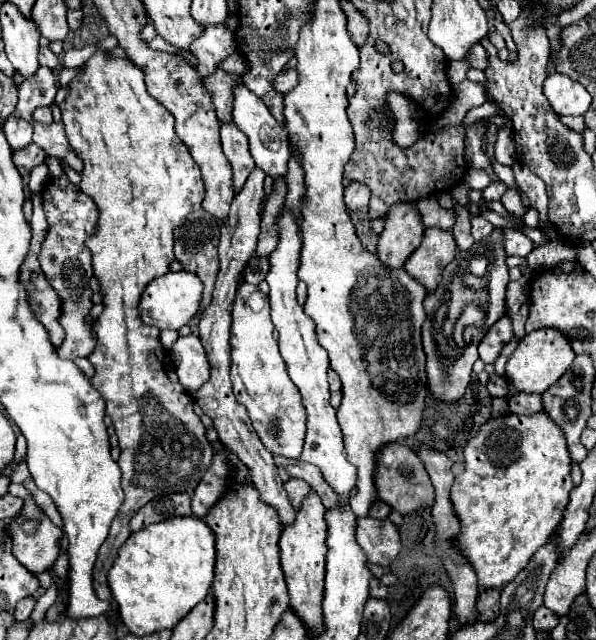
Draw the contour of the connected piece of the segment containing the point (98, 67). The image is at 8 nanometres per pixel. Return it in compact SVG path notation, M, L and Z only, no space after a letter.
M97 49L95 55L85 61L81 71L69 81L69 93L59 105L69 145L85 165L81 171L79 187L97 203L99 209L95 233L89 237L89 241L85 241L85 245L93 255L93 271L99 279L105 309L93 323L97 345L87 359L95 367L91 385L105 399L105 413L111 417L113 429L119 437L121 455L117 463L123 471L121 485L125 491L125 501L111 523L105 543L99 549L99 557L93 567L93 587L95 595L103 601L109 601L111 605L115 605L115 601L107 585L107 571L115 561L119 547L131 535L131 517L153 497L183 491L193 495L213 459L213 449L205 437L205 427L193 411L193 397L181 387L171 355L159 341L161 331L153 325L143 323L137 309L141 293L149 285L149 281L169 273L169 265L175 259L173 227L177 227L187 213L201 207L205 193L199 165L193 161L185 143L175 135L175 121L171 113L147 93L143 77L143 69L133 61L113 59L109 57L109 51Z

